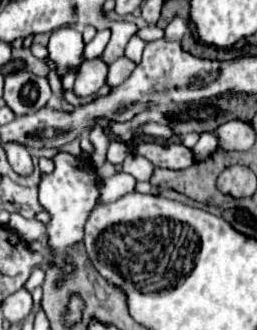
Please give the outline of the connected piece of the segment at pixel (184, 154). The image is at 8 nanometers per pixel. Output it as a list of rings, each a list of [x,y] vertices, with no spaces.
[[[143,142],[135,150],[139,156],[145,156],[147,160],[153,162],[157,168],[169,168],[169,170],[183,170],[189,168],[195,160],[189,148],[183,144],[153,144],[153,142]]]

